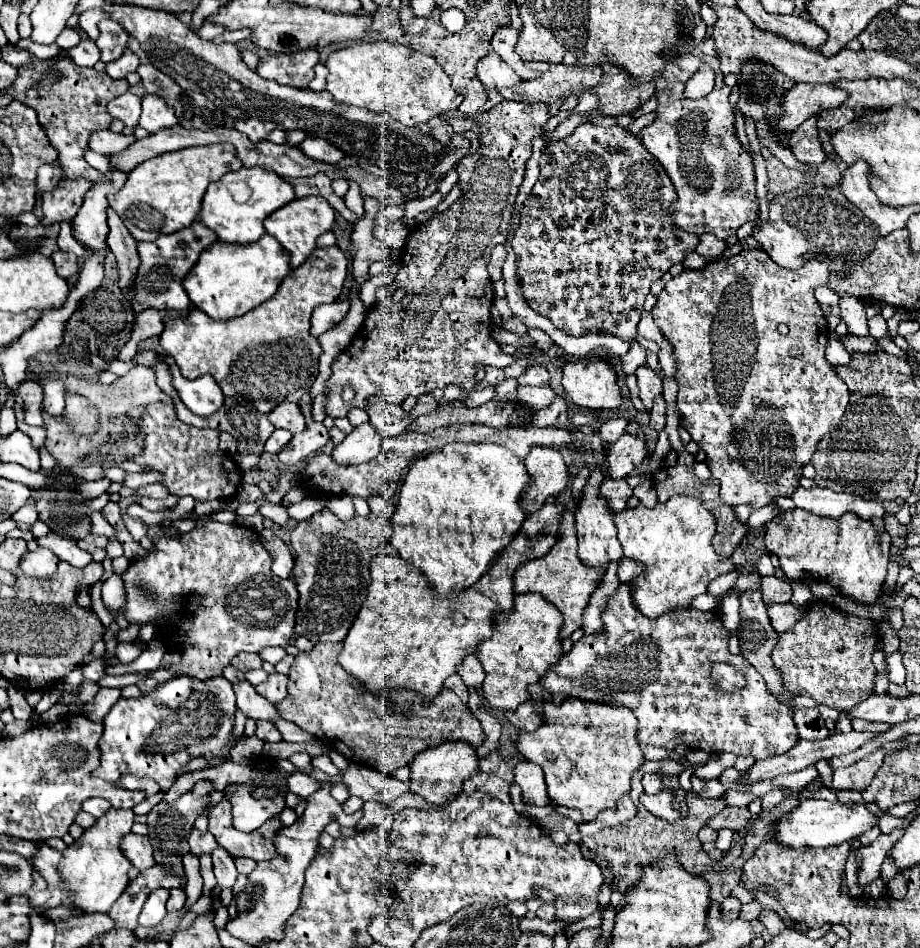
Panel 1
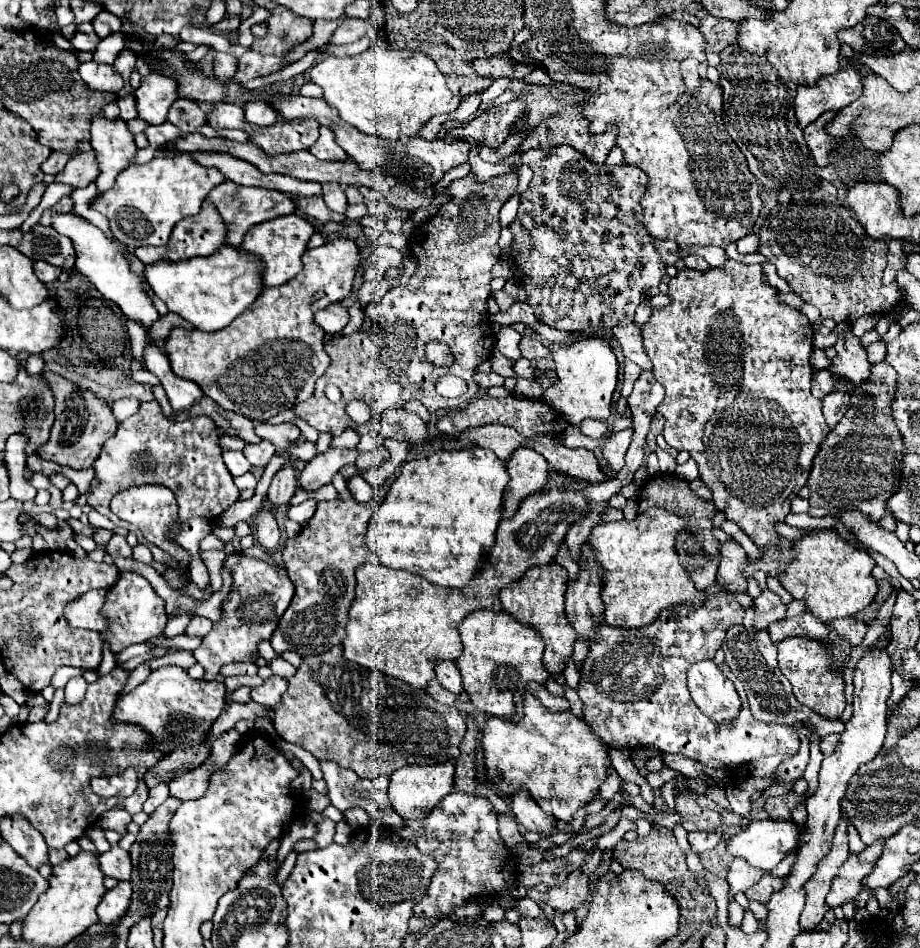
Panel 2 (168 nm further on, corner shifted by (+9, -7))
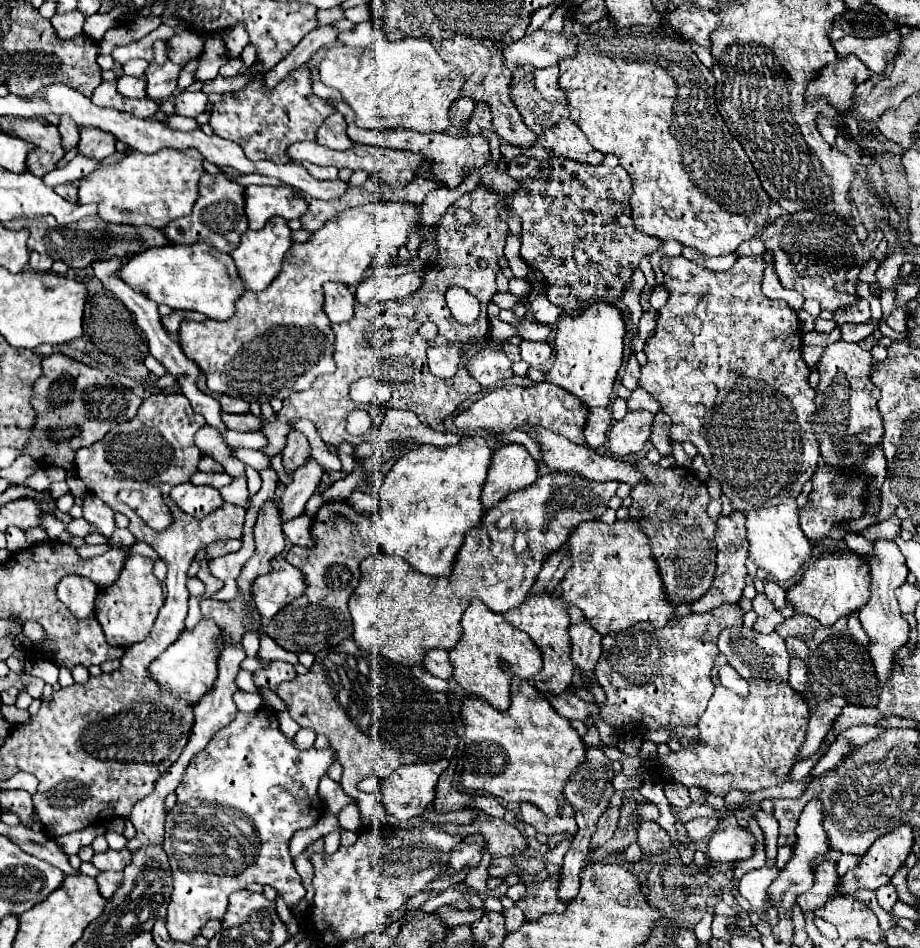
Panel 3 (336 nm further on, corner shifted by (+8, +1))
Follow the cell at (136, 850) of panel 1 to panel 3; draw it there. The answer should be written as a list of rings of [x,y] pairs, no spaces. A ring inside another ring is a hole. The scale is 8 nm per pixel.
[[[126,848],[120,850],[120,852],[116,852],[116,850],[106,850],[106,852],[102,852],[102,854],[94,854],[94,856],[92,856],[92,864],[94,864],[98,870],[102,870],[102,872],[106,872],[106,870],[122,872],[122,870],[130,864],[130,860],[132,860],[132,854],[130,854]]]

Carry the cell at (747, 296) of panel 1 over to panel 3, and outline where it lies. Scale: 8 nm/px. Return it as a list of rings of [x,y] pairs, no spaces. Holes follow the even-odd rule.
[[[682,256],[662,260],[662,264],[660,264],[660,270],[664,272],[662,286],[668,290],[668,300],[666,300],[666,306],[662,306],[660,312],[658,312],[654,334],[646,342],[644,352],[648,356],[648,364],[642,366],[642,376],[638,380],[638,384],[646,392],[650,392],[662,404],[662,412],[666,412],[672,418],[670,438],[674,442],[692,442],[698,448],[698,452],[706,458],[706,466],[710,468],[710,476],[720,482],[722,492],[730,498],[734,510],[740,510],[740,512],[746,514],[746,528],[748,528],[748,542],[750,542],[748,558],[760,570],[764,570],[772,580],[788,582],[800,572],[804,562],[812,556],[812,548],[814,548],[812,542],[802,534],[802,528],[798,524],[796,496],[802,492],[804,482],[812,478],[814,470],[818,468],[818,460],[820,460],[818,440],[816,440],[816,436],[814,436],[814,432],[810,428],[810,422],[808,422],[810,416],[814,414],[814,396],[816,396],[816,392],[808,384],[810,370],[808,370],[806,362],[802,360],[802,352],[800,352],[800,348],[802,348],[802,330],[800,330],[796,312],[784,300],[770,300],[760,290],[764,266],[766,264],[764,264],[762,256],[738,258],[736,264],[730,270],[726,270],[726,272],[712,272],[712,270],[702,268],[696,262],[690,262],[690,260],[682,258]]]

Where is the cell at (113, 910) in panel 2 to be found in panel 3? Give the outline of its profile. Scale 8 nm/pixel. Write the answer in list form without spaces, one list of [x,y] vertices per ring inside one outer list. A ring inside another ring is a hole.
[[[100,872],[96,876],[96,882],[100,886],[100,894],[108,900],[112,898],[114,890],[122,884],[122,872]]]

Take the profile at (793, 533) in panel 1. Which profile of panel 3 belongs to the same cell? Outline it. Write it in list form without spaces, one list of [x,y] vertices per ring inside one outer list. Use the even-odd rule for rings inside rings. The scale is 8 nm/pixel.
[[[846,552],[846,554],[824,554],[814,564],[808,566],[802,580],[788,590],[786,600],[794,606],[796,614],[808,614],[816,618],[822,626],[832,626],[838,618],[858,612],[866,606],[870,598],[870,568],[866,560]]]

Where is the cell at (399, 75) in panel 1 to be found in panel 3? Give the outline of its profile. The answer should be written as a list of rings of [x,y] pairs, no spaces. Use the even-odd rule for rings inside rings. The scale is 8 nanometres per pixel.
[[[404,38],[404,40],[380,40],[366,48],[350,46],[332,46],[326,52],[326,58],[320,64],[320,80],[342,92],[342,98],[356,112],[354,124],[368,130],[390,130],[390,128],[408,128],[418,132],[444,132],[450,126],[448,110],[450,104],[458,98],[464,84],[464,76],[454,64],[448,64],[424,38]]]

